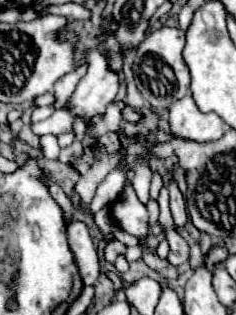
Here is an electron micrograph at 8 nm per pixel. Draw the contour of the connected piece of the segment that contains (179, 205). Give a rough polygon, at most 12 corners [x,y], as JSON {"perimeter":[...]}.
{"perimeter":[[175,178],[169,180],[173,220],[181,226],[189,220],[185,198]]}

